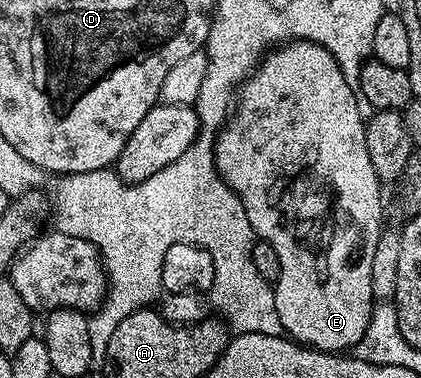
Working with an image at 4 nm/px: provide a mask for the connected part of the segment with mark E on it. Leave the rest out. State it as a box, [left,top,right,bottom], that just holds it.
[213,40,383,354]

